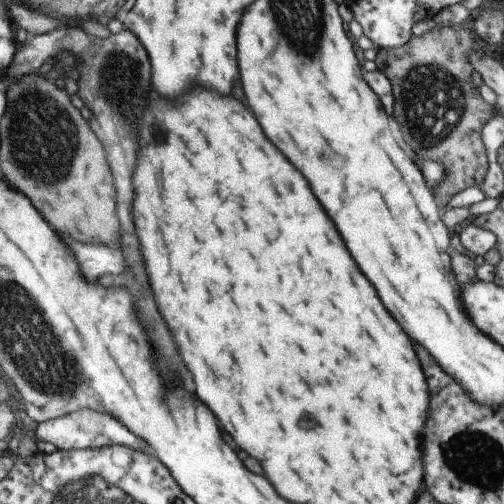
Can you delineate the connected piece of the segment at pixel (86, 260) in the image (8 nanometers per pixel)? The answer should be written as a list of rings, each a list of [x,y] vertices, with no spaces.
[[[67,238],[67,244],[73,244],[73,250],[77,252],[77,260],[81,262],[84,273],[93,276],[93,280],[99,280],[103,274],[117,274],[125,268],[125,256],[119,250],[83,244],[73,238]]]

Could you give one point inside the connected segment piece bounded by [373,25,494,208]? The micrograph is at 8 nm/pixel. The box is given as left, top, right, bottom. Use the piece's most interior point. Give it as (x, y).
(440, 114)

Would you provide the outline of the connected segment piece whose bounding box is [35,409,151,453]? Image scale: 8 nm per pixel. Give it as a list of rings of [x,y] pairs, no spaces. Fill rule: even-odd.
[[[81,409],[64,417],[46,420],[37,426],[35,435],[51,442],[57,449],[103,448],[114,444],[129,445],[131,448],[149,453],[151,450],[146,440],[139,438],[127,425],[121,424],[116,417],[96,410]]]

